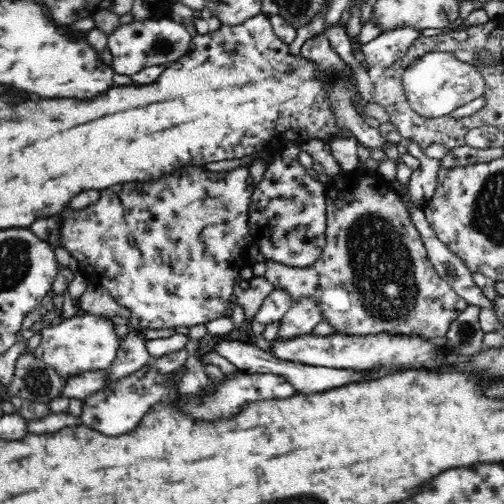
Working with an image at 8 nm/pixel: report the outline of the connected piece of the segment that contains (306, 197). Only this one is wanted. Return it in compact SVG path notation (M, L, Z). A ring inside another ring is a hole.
M289 143L268 159L262 179L255 184L248 204L248 230L250 242L258 247L264 260L272 260L286 266L304 268L312 266L320 258L327 243L326 179L314 179L299 161L299 144Z

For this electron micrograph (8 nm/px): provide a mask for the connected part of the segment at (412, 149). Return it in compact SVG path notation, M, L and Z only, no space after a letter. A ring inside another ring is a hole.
M405 140L409 154L419 159L420 165L413 170L406 184L407 194L414 206L423 209L435 194L440 161L426 157L416 140Z

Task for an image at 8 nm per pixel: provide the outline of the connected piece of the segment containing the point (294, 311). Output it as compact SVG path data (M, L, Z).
M300 299L284 312L279 320L280 327L274 341L284 342L312 334L312 329L322 322L320 305L312 299Z

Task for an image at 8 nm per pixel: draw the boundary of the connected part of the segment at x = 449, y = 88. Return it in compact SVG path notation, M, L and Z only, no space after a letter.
M427 52L403 70L402 85L408 104L426 118L449 115L484 94L484 77L474 65L458 60L454 55L433 52Z

